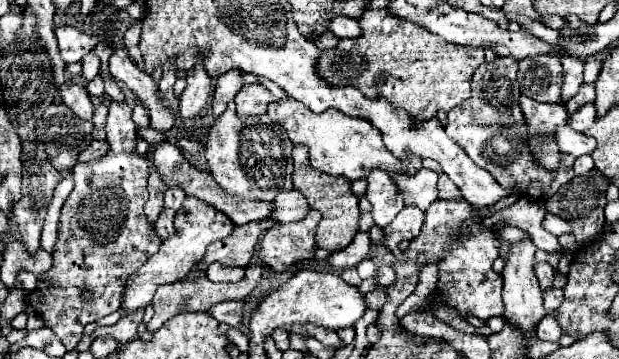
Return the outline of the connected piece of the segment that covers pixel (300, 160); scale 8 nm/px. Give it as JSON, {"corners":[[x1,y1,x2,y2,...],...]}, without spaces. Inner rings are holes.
{"corners":[[296,146,292,150,292,160,294,160,294,174,292,174,294,188,304,194,310,208,316,208,322,212,322,220,316,228,316,246,330,254,344,250,358,232,358,216,360,216,358,198,352,194,348,186,350,182,346,182,344,178,336,178,332,174,322,174,320,170,314,170,308,162,306,146]]}

